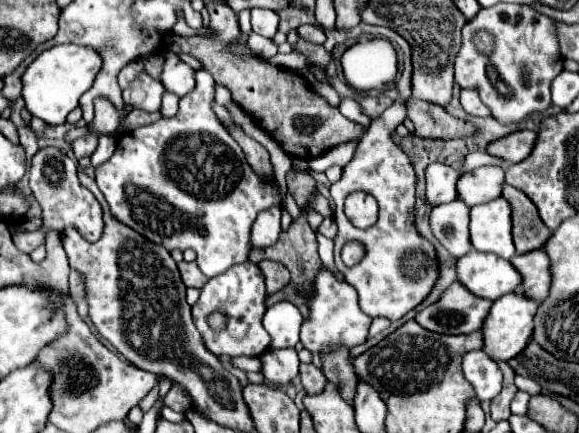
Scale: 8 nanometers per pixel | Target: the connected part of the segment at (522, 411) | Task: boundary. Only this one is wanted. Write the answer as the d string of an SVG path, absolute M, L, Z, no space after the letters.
M519 390L510 404L511 413L516 415L526 415L529 400L529 394Z

